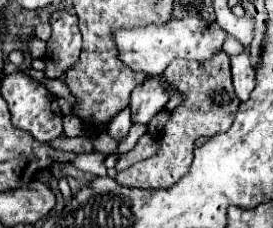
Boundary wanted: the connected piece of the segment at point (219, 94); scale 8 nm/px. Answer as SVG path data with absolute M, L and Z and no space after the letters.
M218 51L208 61L184 61L176 59L168 65L164 71L166 79L176 87L180 95L184 95L184 101L172 111L170 121L162 129L160 137L160 149L154 157L148 157L126 171L120 171L116 175L116 181L126 187L138 187L138 189L168 189L172 187L178 177L188 173L188 165L192 163L192 149L194 141L204 135L216 135L230 129L240 99L234 93L232 79L230 79L230 61L224 51Z

